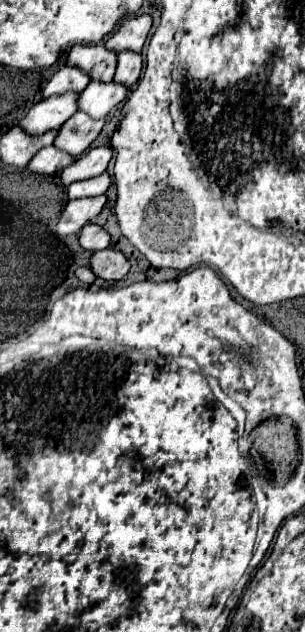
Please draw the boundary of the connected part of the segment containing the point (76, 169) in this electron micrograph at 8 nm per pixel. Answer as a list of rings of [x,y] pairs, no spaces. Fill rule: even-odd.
[[[96,147],[96,149],[86,151],[70,167],[66,167],[62,171],[62,175],[60,175],[62,185],[70,185],[74,181],[90,179],[90,177],[96,177],[96,175],[104,173],[110,159],[112,159],[112,151],[108,147]]]

